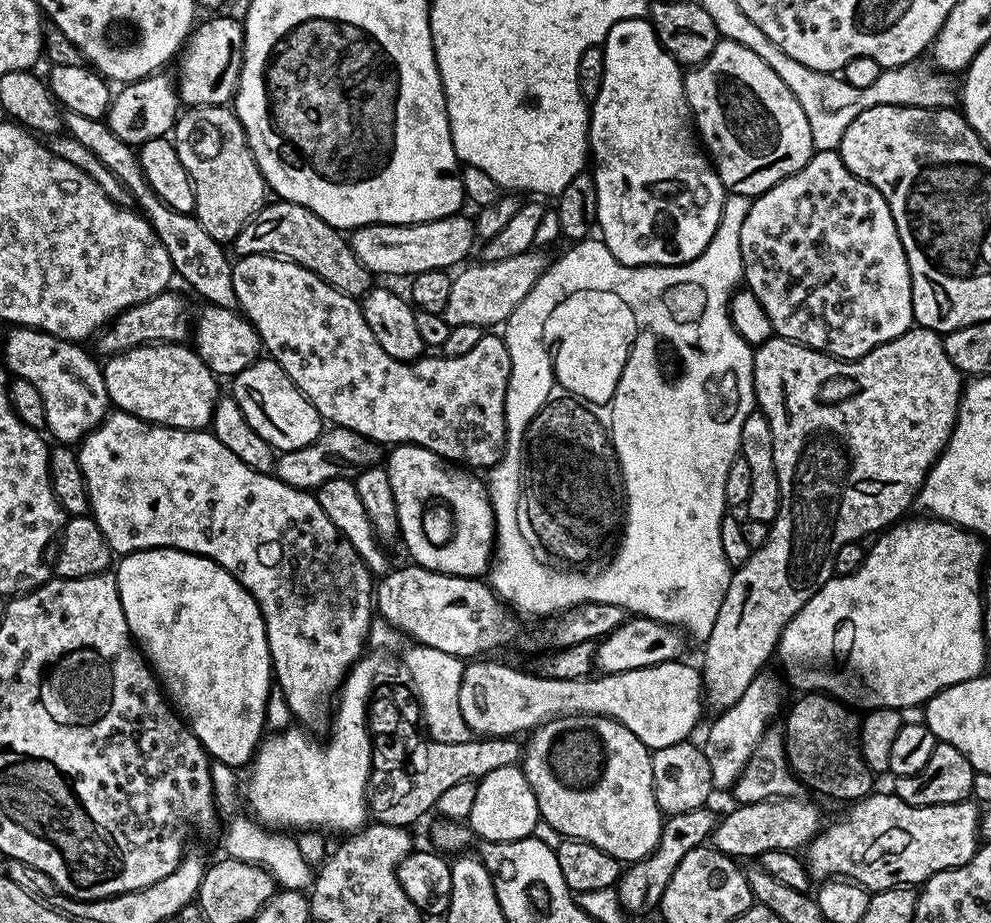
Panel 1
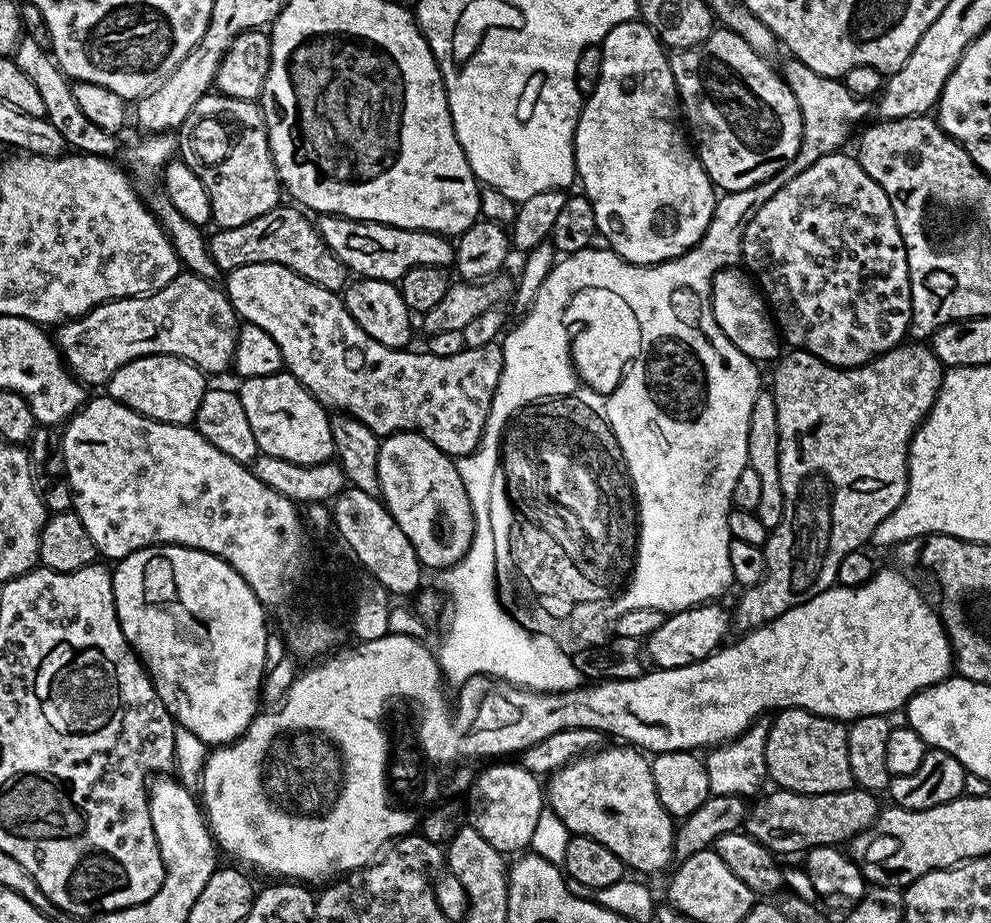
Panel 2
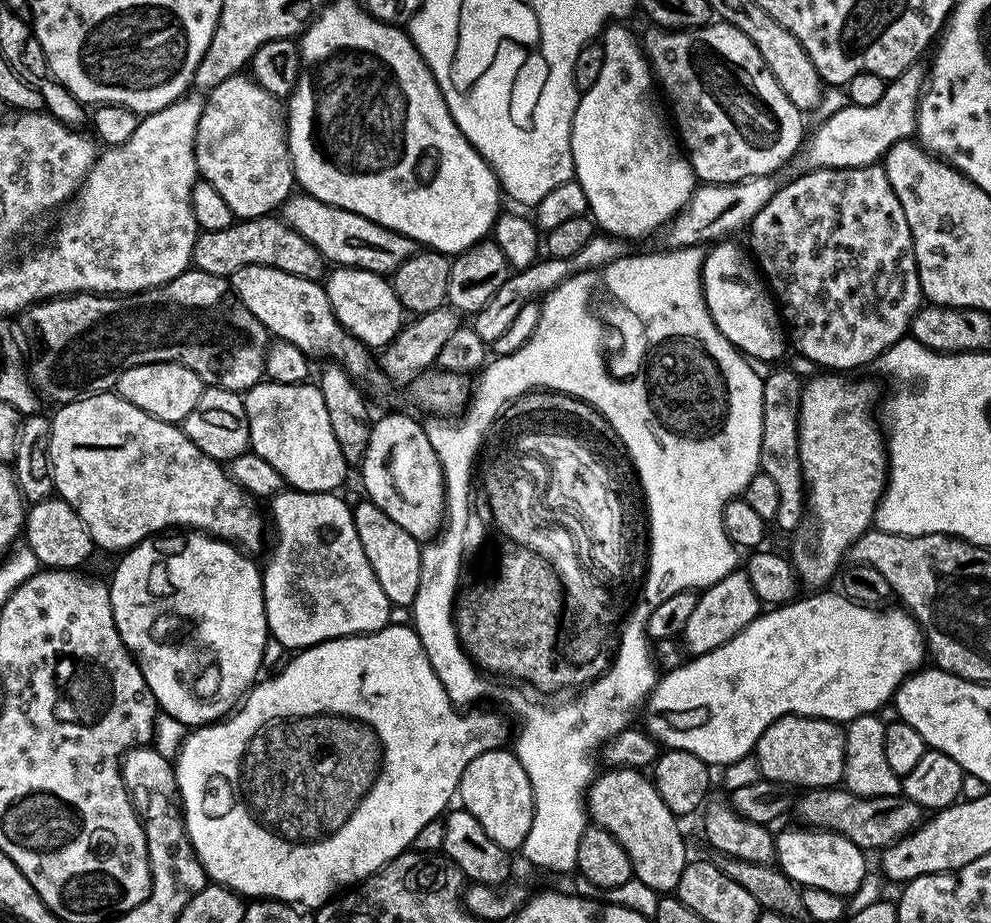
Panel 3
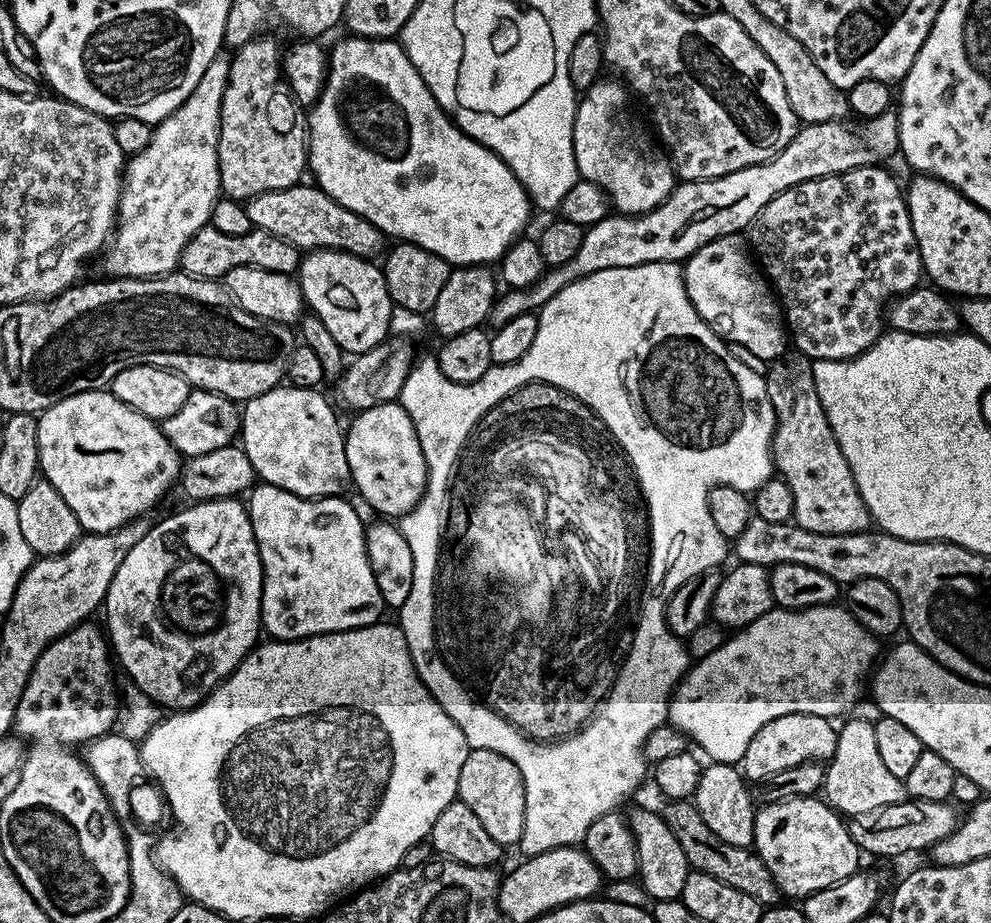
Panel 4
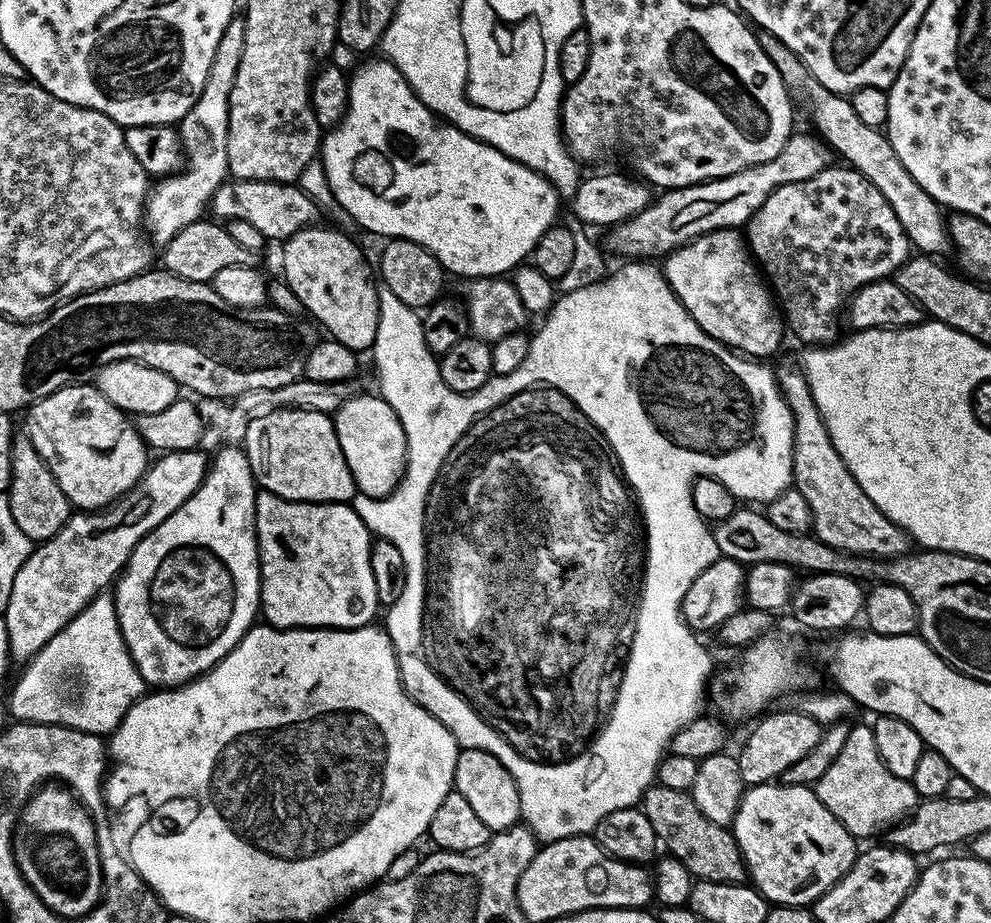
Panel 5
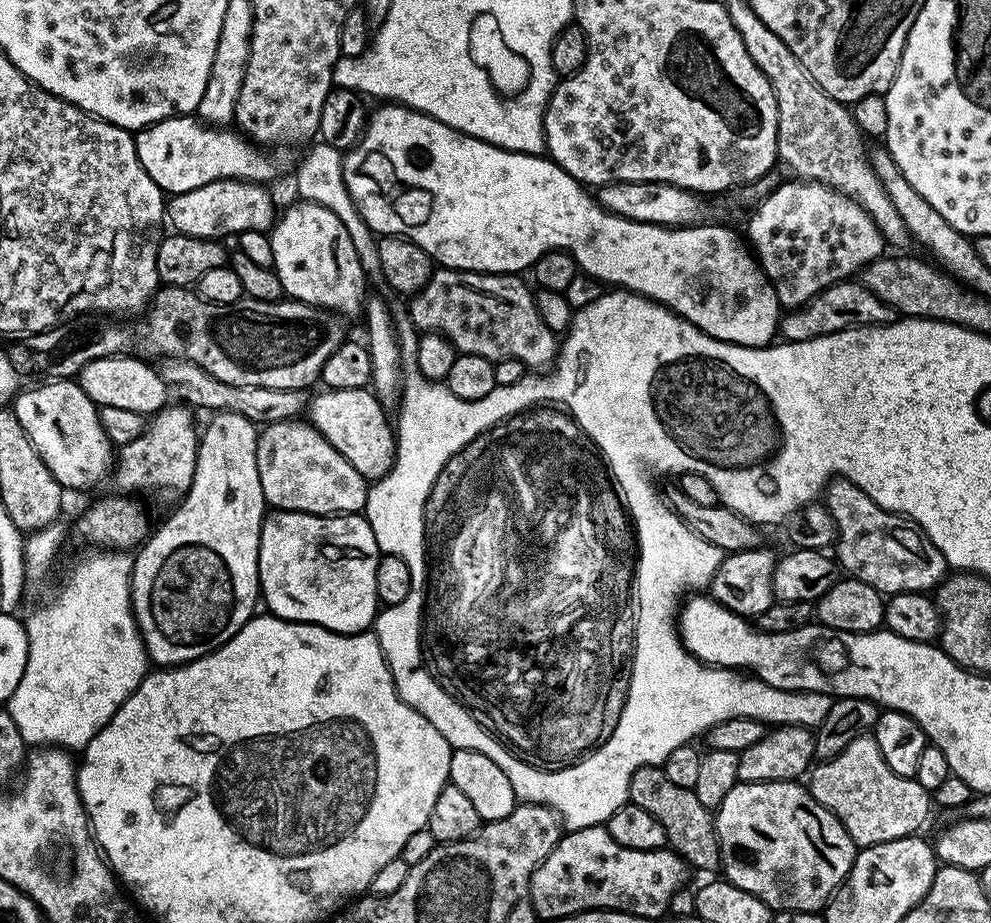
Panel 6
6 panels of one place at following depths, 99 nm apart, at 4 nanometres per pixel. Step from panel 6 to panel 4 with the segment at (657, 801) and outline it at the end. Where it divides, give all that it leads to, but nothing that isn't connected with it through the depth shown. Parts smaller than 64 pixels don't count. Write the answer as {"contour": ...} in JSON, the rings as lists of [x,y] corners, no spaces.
{"contour":[[[668,800],[662,808],[666,826],[674,830],[674,838],[678,838],[678,846],[682,846],[682,854],[686,854],[689,865],[702,874],[710,874],[710,878],[718,878],[718,882],[726,882],[726,886],[734,886],[734,890],[742,890],[742,894],[750,894],[760,904],[772,906],[777,903],[778,889],[770,870],[766,870],[766,862],[752,848],[730,846],[718,838],[718,834],[710,834],[710,826],[702,822],[702,814],[698,814],[695,803],[688,800]]]}

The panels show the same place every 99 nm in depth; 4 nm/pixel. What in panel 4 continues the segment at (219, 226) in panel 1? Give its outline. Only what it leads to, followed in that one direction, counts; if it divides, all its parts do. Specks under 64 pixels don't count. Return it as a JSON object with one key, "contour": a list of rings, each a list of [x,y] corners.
{"contour":[[[264,39],[251,40],[235,49],[220,107],[220,190],[227,199],[239,202],[301,183],[300,175],[305,175],[308,162],[308,129],[282,75],[282,48]]]}

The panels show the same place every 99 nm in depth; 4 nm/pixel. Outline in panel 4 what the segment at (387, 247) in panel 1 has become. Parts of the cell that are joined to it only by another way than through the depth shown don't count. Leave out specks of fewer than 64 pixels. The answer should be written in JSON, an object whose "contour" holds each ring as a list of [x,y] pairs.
{"contour":[[[301,182],[292,188],[258,194],[247,201],[246,209],[253,229],[274,234],[301,250],[349,252],[361,256],[363,260],[372,260],[386,248],[386,237],[378,226],[346,210],[346,206],[334,202],[334,198],[327,196],[312,182]]]}

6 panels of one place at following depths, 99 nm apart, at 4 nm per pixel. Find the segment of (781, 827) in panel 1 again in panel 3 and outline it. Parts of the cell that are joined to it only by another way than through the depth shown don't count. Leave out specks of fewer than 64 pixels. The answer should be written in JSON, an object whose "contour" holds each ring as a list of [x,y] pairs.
{"contour":[[[842,786],[831,788],[814,788],[803,793],[804,796],[795,801],[794,814],[801,825],[819,828],[829,832],[837,832],[850,842],[854,842],[861,850],[877,848],[883,850],[889,844],[895,844],[904,836],[908,836],[922,823],[922,810],[903,795],[894,796],[856,796]]]}

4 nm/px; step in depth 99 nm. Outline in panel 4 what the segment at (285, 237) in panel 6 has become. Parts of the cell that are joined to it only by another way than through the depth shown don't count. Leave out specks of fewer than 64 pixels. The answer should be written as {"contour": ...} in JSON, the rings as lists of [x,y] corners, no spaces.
{"contour":[[[312,250],[303,257],[298,283],[311,315],[317,316],[322,326],[330,330],[341,352],[365,354],[389,339],[394,305],[379,263],[349,252]]]}

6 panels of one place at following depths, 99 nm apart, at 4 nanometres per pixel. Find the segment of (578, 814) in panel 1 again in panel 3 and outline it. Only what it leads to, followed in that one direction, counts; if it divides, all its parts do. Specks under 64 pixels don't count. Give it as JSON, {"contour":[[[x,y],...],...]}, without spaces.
{"contour":[[[609,767],[600,776],[597,775],[586,789],[586,812],[592,816],[599,827],[605,828],[609,834],[626,850],[632,863],[632,875],[637,880],[646,882],[655,892],[661,894],[675,893],[678,882],[682,878],[684,868],[690,862],[688,848],[684,845],[684,836],[676,829],[677,817],[662,802],[655,783],[643,776],[643,771],[635,768]]]}

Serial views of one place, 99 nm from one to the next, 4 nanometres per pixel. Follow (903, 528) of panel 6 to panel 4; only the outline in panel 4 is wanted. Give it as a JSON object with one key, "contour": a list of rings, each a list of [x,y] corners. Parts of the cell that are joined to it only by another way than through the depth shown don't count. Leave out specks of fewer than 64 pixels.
{"contour":[[[788,350],[777,360],[771,361],[767,368],[766,387],[774,413],[770,456],[771,459],[776,459],[776,468],[780,471],[777,473],[788,483],[794,496],[792,514],[795,523],[799,524],[801,528],[823,536],[869,531],[870,525],[873,523],[872,515],[868,513],[866,502],[860,496],[858,486],[854,482],[854,474],[834,438],[832,427],[826,418],[822,402],[818,398],[818,390],[814,386],[812,377],[812,361],[807,356],[803,356],[801,352]]]}

